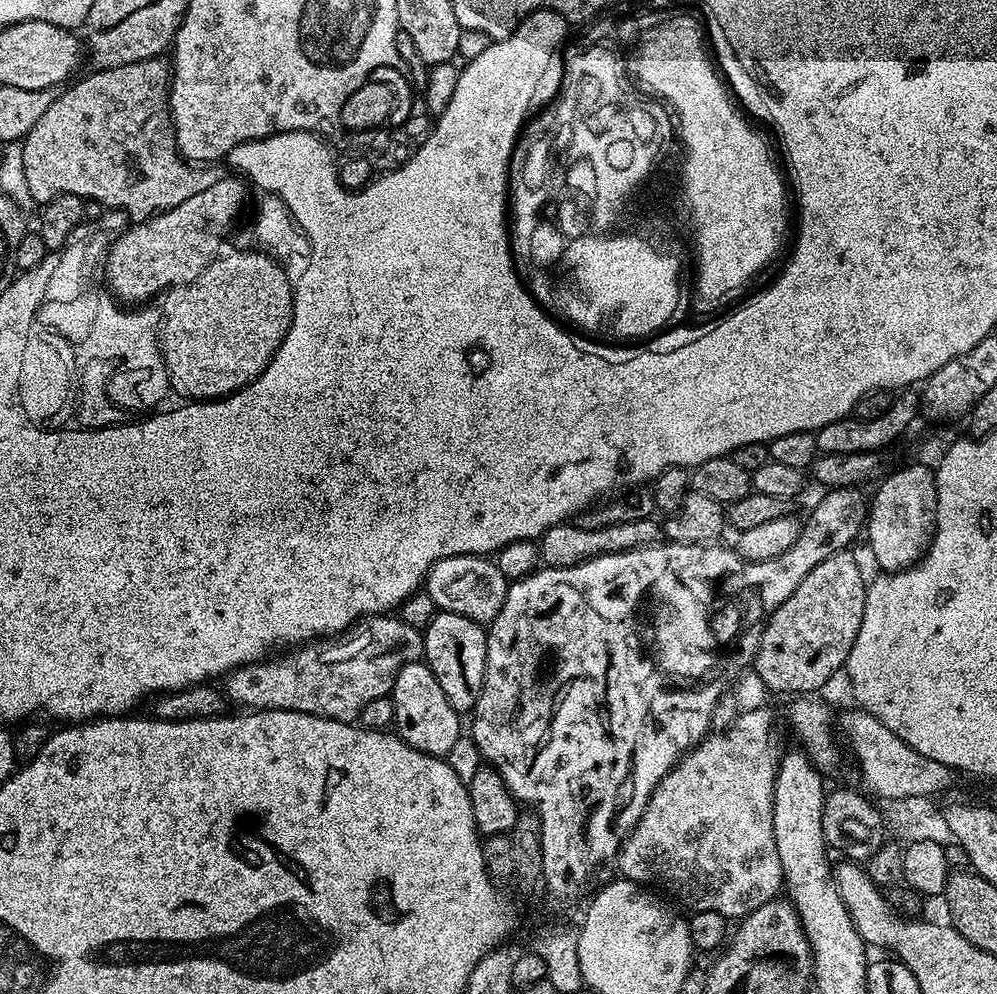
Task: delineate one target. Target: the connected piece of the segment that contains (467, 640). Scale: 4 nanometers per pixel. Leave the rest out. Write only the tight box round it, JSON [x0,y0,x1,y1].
[423,611,488,714]

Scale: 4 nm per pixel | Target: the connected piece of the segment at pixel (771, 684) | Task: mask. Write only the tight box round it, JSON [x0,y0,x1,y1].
[754,551,866,694]

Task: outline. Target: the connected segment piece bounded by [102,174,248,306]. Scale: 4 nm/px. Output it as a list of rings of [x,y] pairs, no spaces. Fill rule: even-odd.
[[[225,175],[224,179],[214,182],[210,190],[202,190],[202,194],[194,194],[194,198],[186,198],[182,206],[174,206],[170,210],[160,212],[156,216],[149,216],[148,219],[125,228],[107,249],[106,263],[102,268],[107,287],[117,301],[128,306],[143,305],[151,301],[148,299],[158,295],[160,291],[163,293],[173,286],[183,285],[192,279],[197,270],[212,263],[214,257],[221,251],[220,239],[231,230],[232,223],[239,218],[240,211],[244,208],[244,199],[247,198],[248,192],[244,189],[243,183],[245,184],[245,181],[235,175]]]

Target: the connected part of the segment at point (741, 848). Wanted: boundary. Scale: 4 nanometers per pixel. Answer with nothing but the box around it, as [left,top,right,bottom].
[614,708,784,918]

